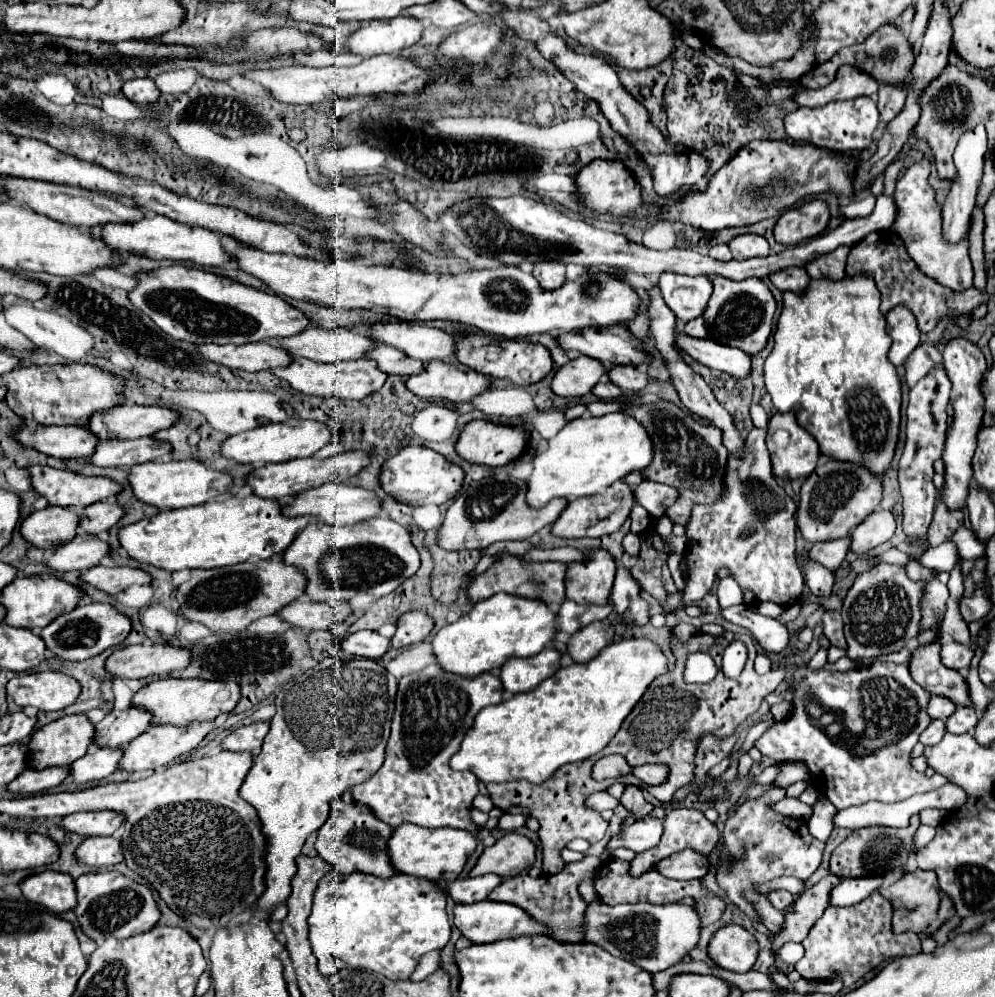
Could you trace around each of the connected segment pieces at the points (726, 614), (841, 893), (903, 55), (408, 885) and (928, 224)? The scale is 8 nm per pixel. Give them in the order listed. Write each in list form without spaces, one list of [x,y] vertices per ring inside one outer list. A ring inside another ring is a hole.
[[[745,604],[721,608],[721,616],[727,622],[739,624],[745,630],[749,630],[755,636],[755,640],[761,644],[761,648],[767,652],[781,652],[781,650],[785,650],[785,646],[789,642],[787,628],[781,622],[777,622],[773,618],[765,618],[761,614],[755,614]]]
[[[845,878],[829,894],[829,906],[851,906],[865,900],[881,886],[883,878]]]
[[[883,26],[875,34],[871,34],[863,44],[855,44],[851,48],[841,48],[833,58],[829,58],[825,64],[815,66],[811,72],[801,76],[801,84],[805,88],[823,88],[831,78],[835,78],[835,70],[841,64],[853,64],[853,66],[863,66],[863,70],[871,70],[877,80],[881,82],[911,82],[911,66],[913,66],[913,50],[909,42],[903,38],[901,30],[895,26]]]
[[[329,872],[321,878],[313,894],[313,912],[307,924],[307,938],[323,976],[331,976],[337,970],[349,966],[375,970],[389,980],[407,980],[423,954],[442,949],[451,938],[451,924],[447,920],[447,894],[439,888],[437,882],[403,872],[389,878],[379,878],[365,872]]]
[[[923,156],[919,162],[913,162],[903,176],[897,180],[895,186],[895,206],[897,206],[897,216],[893,222],[893,230],[899,234],[903,240],[907,254],[915,260],[917,268],[933,278],[935,282],[953,288],[955,292],[967,290],[973,286],[973,266],[969,260],[969,234],[963,236],[959,242],[949,242],[943,236],[943,218],[941,218],[941,204],[937,202],[935,190],[927,184],[931,172],[931,158]]]

